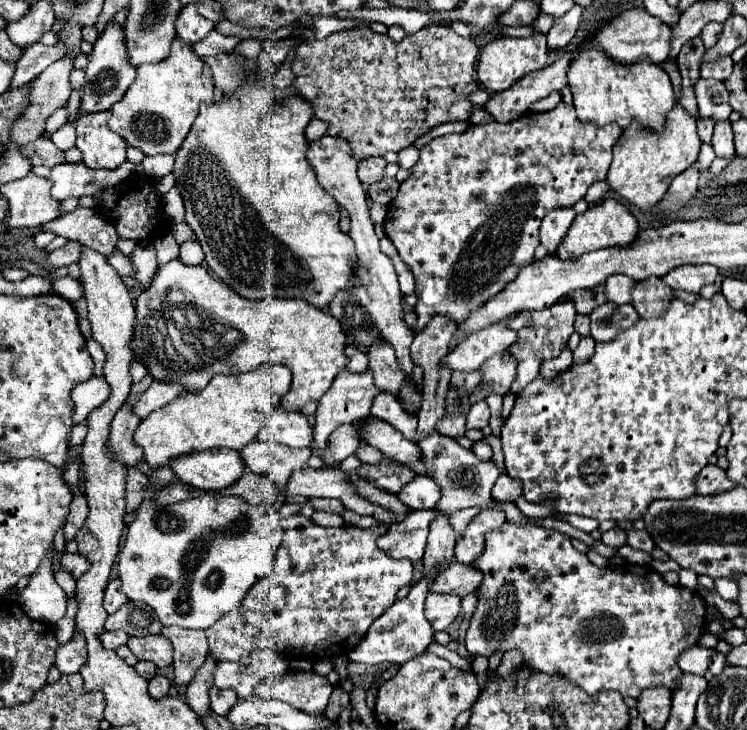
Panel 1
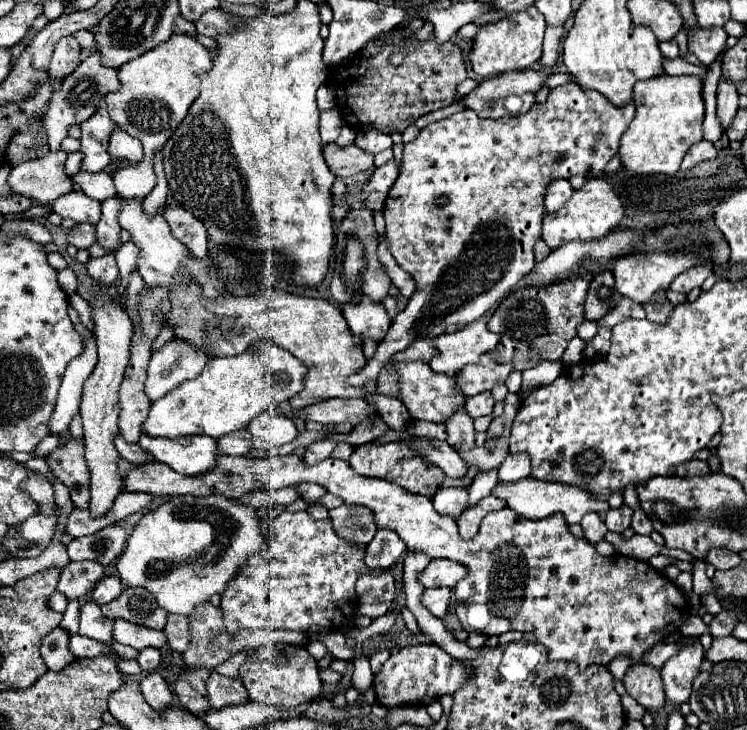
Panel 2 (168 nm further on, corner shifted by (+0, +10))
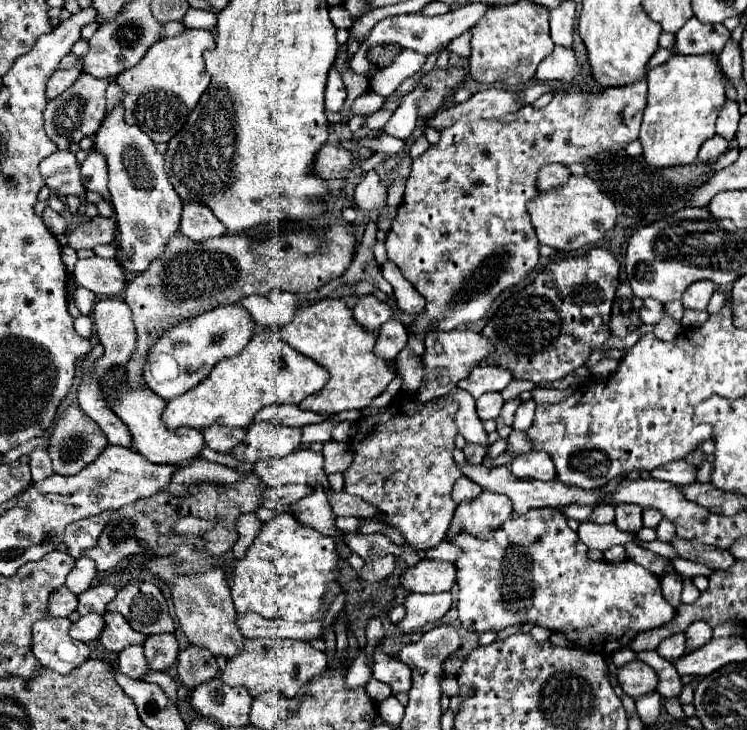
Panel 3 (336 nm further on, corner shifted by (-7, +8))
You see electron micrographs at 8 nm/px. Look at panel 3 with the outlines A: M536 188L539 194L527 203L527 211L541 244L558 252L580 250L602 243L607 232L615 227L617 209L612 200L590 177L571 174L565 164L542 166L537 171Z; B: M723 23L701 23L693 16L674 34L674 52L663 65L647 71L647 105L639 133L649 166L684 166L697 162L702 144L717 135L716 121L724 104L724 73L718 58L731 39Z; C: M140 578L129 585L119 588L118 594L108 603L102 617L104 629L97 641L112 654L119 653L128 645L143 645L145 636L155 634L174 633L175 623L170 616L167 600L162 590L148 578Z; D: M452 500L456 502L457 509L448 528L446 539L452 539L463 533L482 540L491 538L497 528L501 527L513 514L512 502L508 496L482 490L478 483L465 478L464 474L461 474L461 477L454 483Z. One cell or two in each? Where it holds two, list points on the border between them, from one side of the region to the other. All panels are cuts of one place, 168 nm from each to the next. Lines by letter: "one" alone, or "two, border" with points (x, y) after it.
A: two, border (571, 174), (563, 185), (546, 192), (539, 192)
B: two, border (674, 52), (676, 51), (681, 54), (710, 53), (717, 57)
C: two, border (107, 611), (113, 610), (119, 613), (136, 631), (139, 631), (144, 636)
D: two, border (482, 492), (467, 501), (457, 504)

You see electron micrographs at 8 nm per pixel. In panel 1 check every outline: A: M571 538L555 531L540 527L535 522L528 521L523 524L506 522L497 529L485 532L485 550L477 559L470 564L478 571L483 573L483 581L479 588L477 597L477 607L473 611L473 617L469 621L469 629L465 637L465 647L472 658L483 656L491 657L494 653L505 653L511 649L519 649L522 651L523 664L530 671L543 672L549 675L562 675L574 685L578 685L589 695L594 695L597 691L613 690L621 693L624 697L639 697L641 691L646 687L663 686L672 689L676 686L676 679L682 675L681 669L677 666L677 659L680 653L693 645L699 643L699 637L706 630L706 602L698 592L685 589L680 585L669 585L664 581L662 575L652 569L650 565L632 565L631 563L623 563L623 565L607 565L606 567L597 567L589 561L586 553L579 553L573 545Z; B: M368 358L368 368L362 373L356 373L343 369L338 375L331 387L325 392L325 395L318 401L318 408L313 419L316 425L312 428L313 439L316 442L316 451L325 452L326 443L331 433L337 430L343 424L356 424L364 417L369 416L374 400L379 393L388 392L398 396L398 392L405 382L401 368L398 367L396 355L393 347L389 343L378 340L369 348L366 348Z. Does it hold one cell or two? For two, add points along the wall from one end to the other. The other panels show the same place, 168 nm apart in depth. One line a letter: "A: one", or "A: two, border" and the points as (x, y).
A: one
B: two, border (368, 368), (372, 370), (375, 386), (381, 392)

